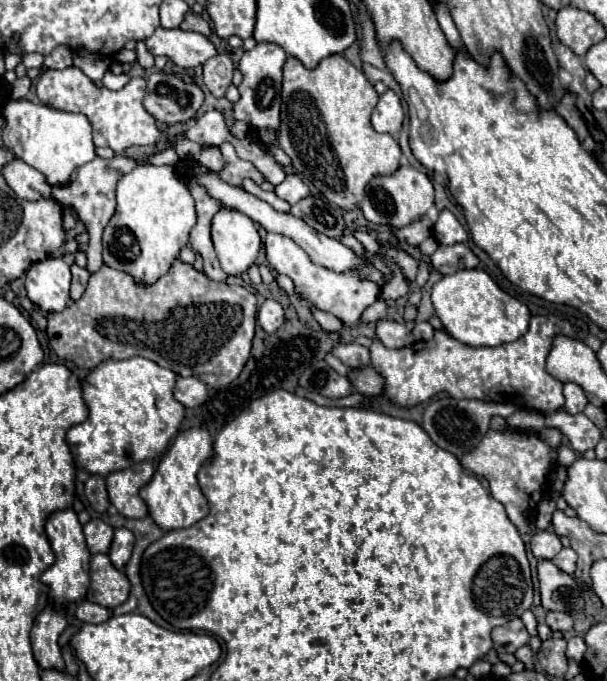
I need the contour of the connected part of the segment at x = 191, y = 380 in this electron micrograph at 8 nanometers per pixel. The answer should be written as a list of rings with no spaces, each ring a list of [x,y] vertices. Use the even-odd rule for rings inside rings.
[[[197,376],[177,378],[177,386],[175,386],[173,394],[183,406],[195,408],[195,406],[201,406],[207,400],[207,386]]]

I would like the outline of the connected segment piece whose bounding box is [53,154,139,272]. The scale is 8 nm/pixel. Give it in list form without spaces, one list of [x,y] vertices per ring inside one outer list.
[[[113,156],[113,158],[95,158],[91,160],[89,164],[81,166],[79,172],[77,172],[77,178],[71,182],[71,184],[65,184],[65,186],[55,186],[53,188],[53,200],[57,200],[61,206],[69,206],[75,210],[77,218],[85,224],[87,232],[89,232],[89,246],[87,246],[87,270],[89,272],[97,272],[101,266],[103,266],[103,242],[101,242],[101,236],[103,236],[103,228],[107,226],[109,218],[113,216],[115,212],[115,184],[117,180],[131,172],[139,162],[135,158],[129,158],[129,156]]]

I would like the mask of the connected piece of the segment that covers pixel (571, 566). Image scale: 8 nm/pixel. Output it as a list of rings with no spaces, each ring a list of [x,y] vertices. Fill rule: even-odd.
[[[563,548],[555,558],[553,564],[559,566],[563,572],[573,574],[575,572],[575,564],[577,564],[577,552],[573,548]]]

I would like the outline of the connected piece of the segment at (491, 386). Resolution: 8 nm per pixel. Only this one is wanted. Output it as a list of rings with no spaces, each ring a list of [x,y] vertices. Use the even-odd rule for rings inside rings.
[[[547,314],[547,316],[533,316],[529,322],[529,330],[527,334],[523,334],[519,340],[509,342],[509,344],[501,344],[495,348],[489,346],[481,346],[481,348],[473,348],[473,346],[465,346],[459,340],[455,340],[453,336],[447,334],[447,330],[435,330],[431,340],[421,340],[415,342],[411,346],[405,346],[401,350],[389,350],[385,348],[379,340],[373,340],[371,344],[371,364],[385,376],[385,394],[399,406],[415,406],[419,402],[429,400],[431,396],[439,394],[439,392],[447,392],[451,398],[475,398],[475,400],[485,400],[485,402],[507,402],[507,404],[515,404],[521,410],[531,410],[537,414],[549,414],[555,410],[561,410],[565,404],[563,398],[563,382],[559,382],[557,378],[553,378],[547,370],[545,370],[545,360],[551,352],[553,340],[563,334],[567,338],[581,338],[581,332],[569,324],[567,320]]]

